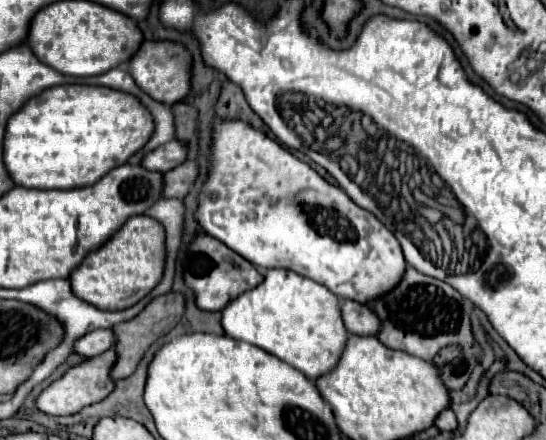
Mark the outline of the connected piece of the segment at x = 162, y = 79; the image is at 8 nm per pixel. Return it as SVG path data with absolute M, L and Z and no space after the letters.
M144 42L142 48L130 60L130 74L138 80L138 86L146 90L154 100L164 104L176 104L188 96L192 88L192 54L180 42Z

